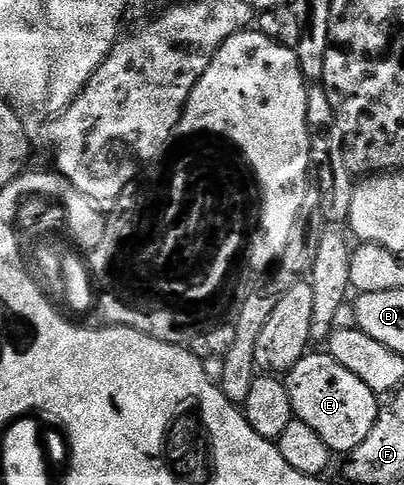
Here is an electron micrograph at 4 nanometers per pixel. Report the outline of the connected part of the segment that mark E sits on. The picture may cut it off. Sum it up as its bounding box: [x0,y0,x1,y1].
[284,354,379,454]

